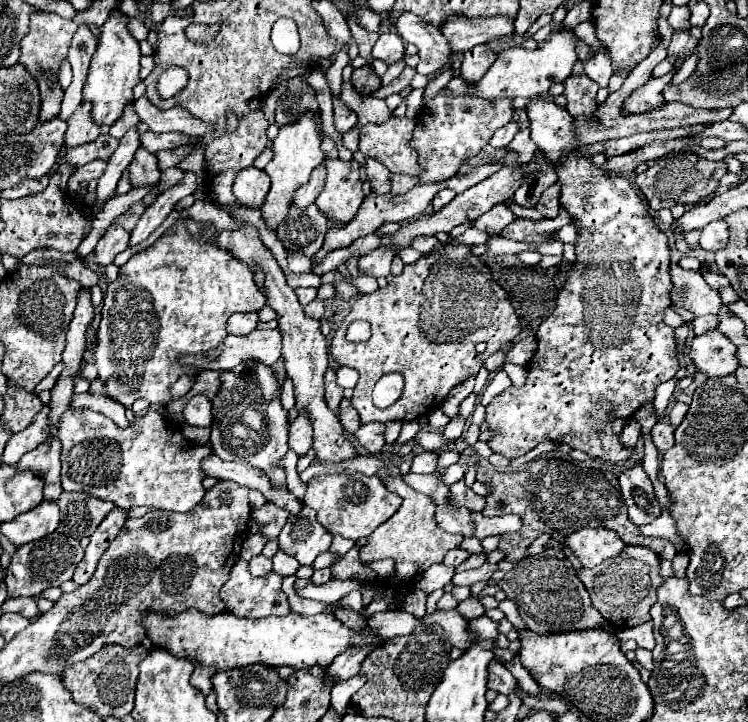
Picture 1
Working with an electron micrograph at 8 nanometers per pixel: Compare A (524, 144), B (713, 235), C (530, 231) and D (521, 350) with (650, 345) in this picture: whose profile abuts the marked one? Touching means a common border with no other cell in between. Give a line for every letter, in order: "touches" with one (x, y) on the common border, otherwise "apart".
A: touches (533, 140)
B: apart
C: touches (568, 212)
D: touches (535, 351)

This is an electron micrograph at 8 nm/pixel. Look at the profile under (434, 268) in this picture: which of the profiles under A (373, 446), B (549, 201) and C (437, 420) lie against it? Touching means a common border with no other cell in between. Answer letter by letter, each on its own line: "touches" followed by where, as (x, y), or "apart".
A: touches (373, 421)
B: apart
C: touches (433, 409)

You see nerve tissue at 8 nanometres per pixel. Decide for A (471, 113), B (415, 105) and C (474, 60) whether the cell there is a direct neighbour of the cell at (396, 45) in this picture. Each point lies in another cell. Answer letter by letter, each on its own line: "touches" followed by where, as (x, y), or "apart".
A: apart
B: apart
C: apart

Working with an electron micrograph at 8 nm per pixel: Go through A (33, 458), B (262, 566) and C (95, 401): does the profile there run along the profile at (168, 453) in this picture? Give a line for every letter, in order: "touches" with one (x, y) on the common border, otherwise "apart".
A: touches (60, 464)
B: apart
C: touches (103, 415)

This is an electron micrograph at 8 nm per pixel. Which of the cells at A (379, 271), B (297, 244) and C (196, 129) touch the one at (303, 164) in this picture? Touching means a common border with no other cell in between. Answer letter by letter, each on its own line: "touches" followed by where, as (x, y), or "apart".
A: apart
B: touches (285, 217)
C: apart

